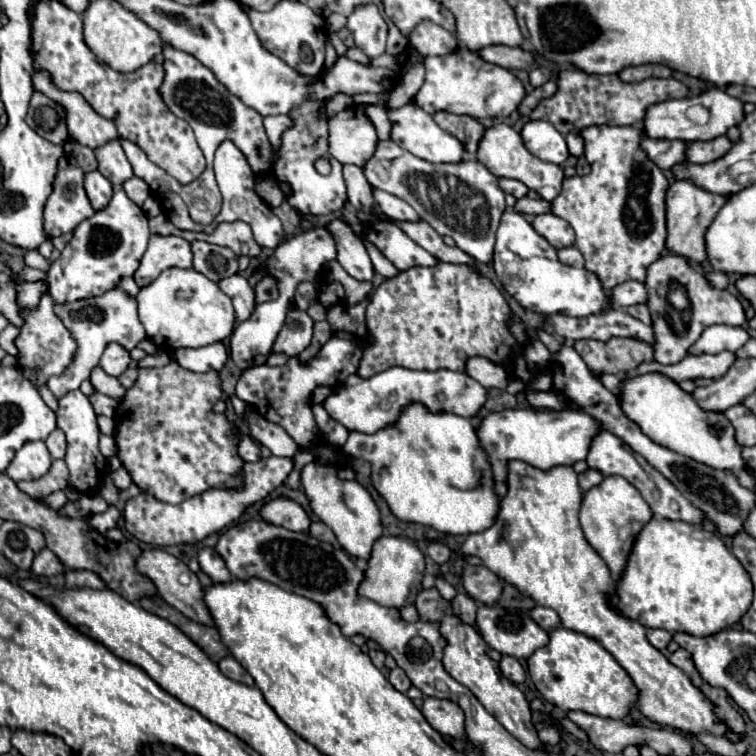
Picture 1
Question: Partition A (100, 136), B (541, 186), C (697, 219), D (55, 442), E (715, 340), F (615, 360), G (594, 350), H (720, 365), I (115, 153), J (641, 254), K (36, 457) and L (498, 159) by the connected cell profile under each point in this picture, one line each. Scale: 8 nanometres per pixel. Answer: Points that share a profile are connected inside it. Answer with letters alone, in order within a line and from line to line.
A
B L
C
D
E
F G
H
I
J
K

